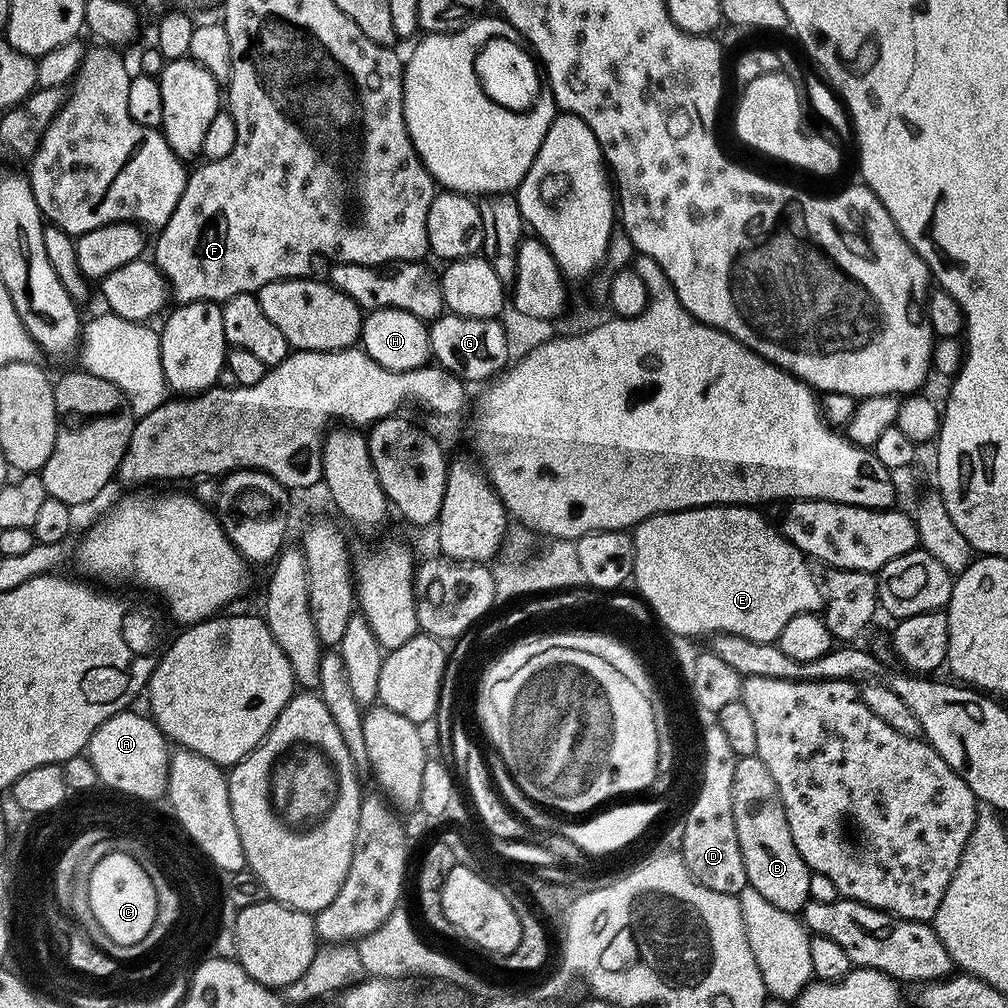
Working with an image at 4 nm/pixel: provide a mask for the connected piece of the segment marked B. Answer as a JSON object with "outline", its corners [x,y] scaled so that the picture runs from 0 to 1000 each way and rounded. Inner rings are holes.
{"outline":[[[736,750],[728,760],[728,780],[726,781],[726,807],[728,823],[732,827],[732,839],[736,839],[736,855],[740,859],[742,880],[752,883],[760,895],[772,899],[772,903],[793,906],[804,893],[804,871],[808,868],[800,859],[792,839],[788,839],[788,827],[784,827],[784,815],[760,764],[760,756],[751,750]]]}

